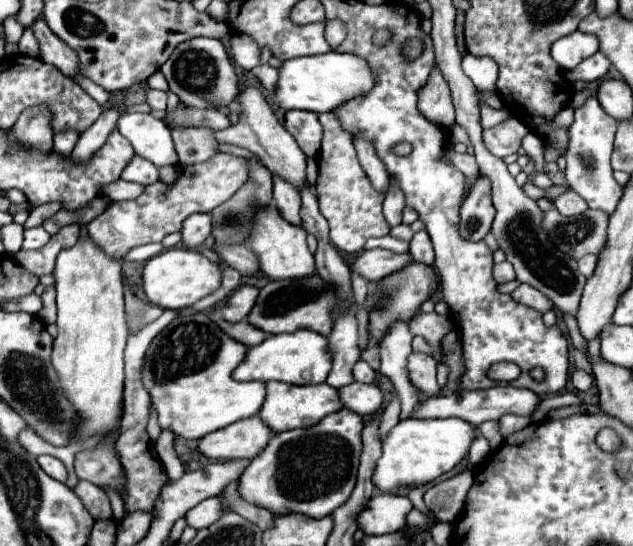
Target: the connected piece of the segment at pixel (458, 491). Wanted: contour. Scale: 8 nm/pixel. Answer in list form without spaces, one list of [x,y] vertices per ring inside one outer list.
[[[460,473],[446,481],[438,481],[432,485],[432,489],[426,489],[424,503],[436,515],[436,519],[452,523],[458,519],[464,507],[464,497],[468,495],[472,483],[474,473]]]

